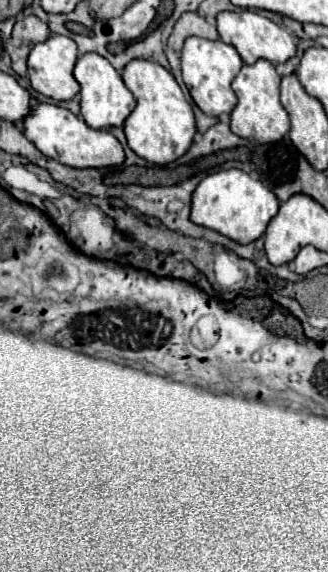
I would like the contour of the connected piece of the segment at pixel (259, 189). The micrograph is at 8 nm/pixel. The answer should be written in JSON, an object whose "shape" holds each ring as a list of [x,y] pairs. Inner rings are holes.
{"shape":[[[231,168],[209,174],[197,184],[191,196],[189,218],[193,224],[211,228],[239,244],[249,244],[265,232],[269,220],[277,214],[277,210],[279,210],[279,200],[271,190],[267,190],[259,180],[253,180],[243,170]]]}

